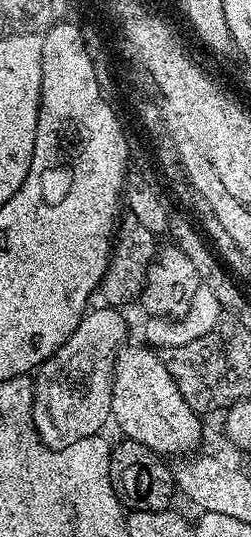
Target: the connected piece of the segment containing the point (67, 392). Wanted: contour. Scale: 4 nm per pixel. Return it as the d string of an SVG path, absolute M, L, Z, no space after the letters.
M106 304L100 307L100 310L88 309L73 336L69 336L33 374L33 424L39 433L39 441L47 443L53 450L77 444L82 438L96 437L111 418L113 374L103 366L116 365L117 355L128 341L127 322L116 307Z

